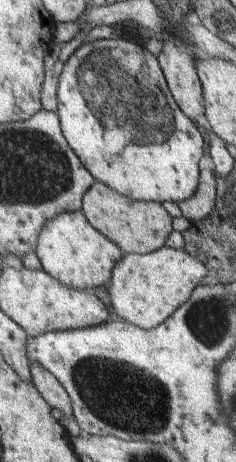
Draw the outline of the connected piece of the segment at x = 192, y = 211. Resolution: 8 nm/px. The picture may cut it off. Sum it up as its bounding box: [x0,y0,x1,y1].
[179,171,219,223]

